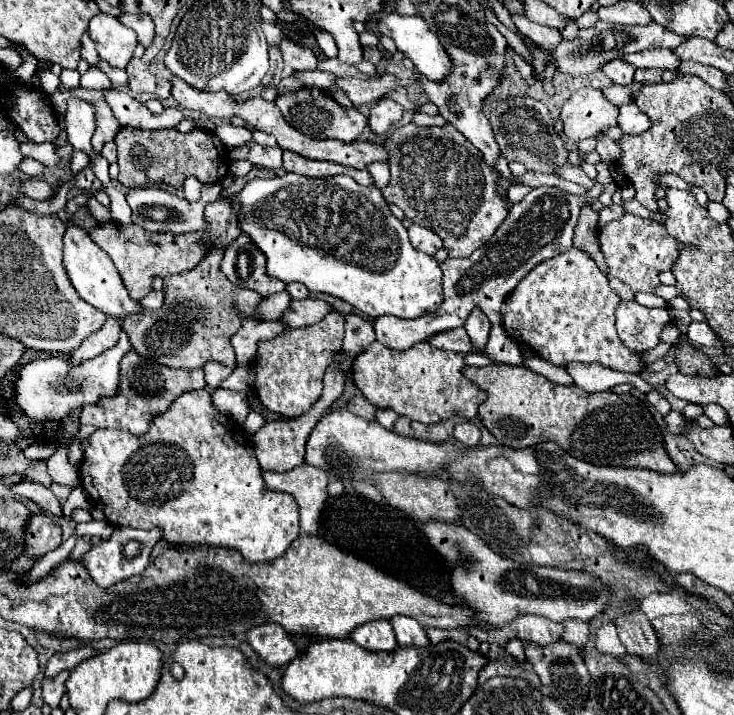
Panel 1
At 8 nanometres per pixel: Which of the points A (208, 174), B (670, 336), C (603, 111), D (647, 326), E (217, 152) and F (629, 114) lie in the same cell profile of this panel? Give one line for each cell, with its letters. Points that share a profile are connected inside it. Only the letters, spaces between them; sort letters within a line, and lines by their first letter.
A E
B
C
D
F

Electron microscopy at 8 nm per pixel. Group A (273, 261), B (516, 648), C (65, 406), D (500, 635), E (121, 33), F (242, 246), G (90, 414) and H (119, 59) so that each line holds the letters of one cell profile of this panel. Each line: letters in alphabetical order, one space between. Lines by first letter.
A
B
C
D
E H
F
G

